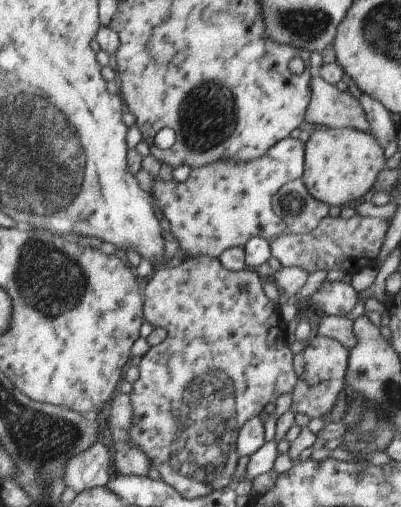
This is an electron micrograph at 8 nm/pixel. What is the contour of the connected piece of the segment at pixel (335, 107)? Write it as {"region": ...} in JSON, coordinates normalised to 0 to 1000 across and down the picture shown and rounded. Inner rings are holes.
{"region":[[[786,146],[776,158],[778,185],[758,237],[825,254],[870,252],[920,260],[920,241],[908,233],[898,205],[868,181],[833,178],[833,168],[808,162]]]}

